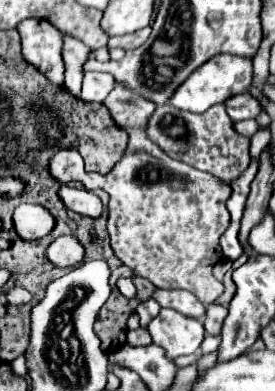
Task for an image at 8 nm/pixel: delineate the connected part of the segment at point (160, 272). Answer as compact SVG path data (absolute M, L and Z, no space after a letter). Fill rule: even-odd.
M116 82L114 90L106 96L104 104L110 110L110 116L116 124L128 126L130 142L128 142L128 150L126 150L124 158L104 176L96 174L96 172L88 174L88 172L84 172L82 156L78 154L78 150L68 148L68 150L56 152L56 156L52 158L52 162L50 162L52 176L56 180L60 180L62 184L74 182L74 180L82 182L82 176L84 176L84 182L86 182L88 190L94 190L94 188L106 190L110 194L108 232L110 232L110 246L112 246L114 254L128 268L132 268L138 276L148 278L156 288L188 290L194 296L198 296L200 302L204 302L208 306L210 302L214 302L224 292L224 284L214 278L212 268L214 268L214 264L218 264L222 260L218 240L224 234L224 228L228 228L228 224L230 224L228 222L230 214L226 210L226 200L230 198L232 190L226 184L220 184L220 180L216 180L208 172L200 172L200 170L196 170L196 168L192 168L192 166L188 166L180 160L170 158L152 140L148 140L148 136L144 132L144 124L148 122L156 104L152 104L150 100L144 100L142 96L136 96L136 92L124 88L124 84L120 84L120 82Z

